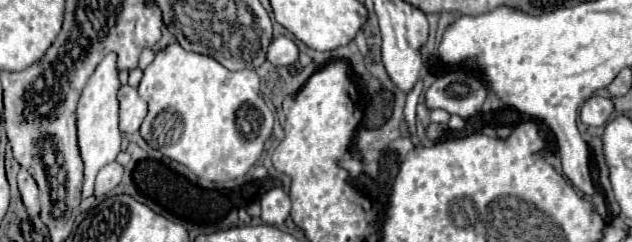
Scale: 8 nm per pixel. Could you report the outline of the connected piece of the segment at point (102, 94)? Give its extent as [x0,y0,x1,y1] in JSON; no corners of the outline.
[78,53,120,198]

